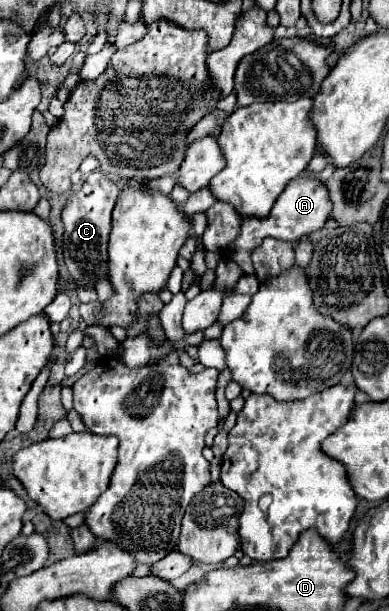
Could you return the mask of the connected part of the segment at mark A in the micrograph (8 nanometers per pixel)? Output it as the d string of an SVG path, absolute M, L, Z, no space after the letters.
M300 174L298 178L294 178L284 192L278 196L278 200L274 202L268 218L244 218L240 224L240 234L238 238L224 250L224 258L236 262L244 274L254 274L254 266L250 260L250 254L256 246L260 246L260 242L264 238L276 238L276 240L284 240L284 242L298 242L304 236L320 230L326 220L330 218L332 212L332 202L328 200L328 190L326 186L318 180L318 178L310 178L306 174Z

